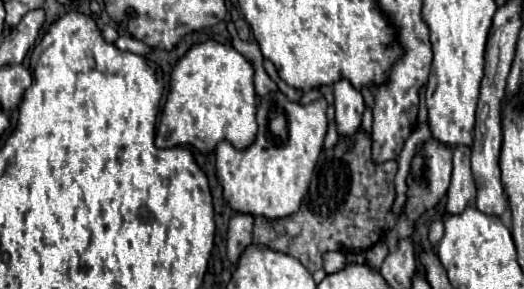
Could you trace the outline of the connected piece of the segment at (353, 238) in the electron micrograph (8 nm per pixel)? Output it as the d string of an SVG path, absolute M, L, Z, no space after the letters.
M357 129L351 137L339 137L333 149L323 149L319 155L311 177L311 187L295 213L295 219L303 225L301 235L287 237L289 243L285 243L281 219L269 221L267 217L255 217L253 241L275 247L277 251L287 251L297 259L301 257L301 263L311 273L321 269L325 251L337 251L341 245L349 249L369 249L373 243L381 241L385 233L385 215L395 201L395 173L395 159L381 165L373 163L371 137L363 129Z

